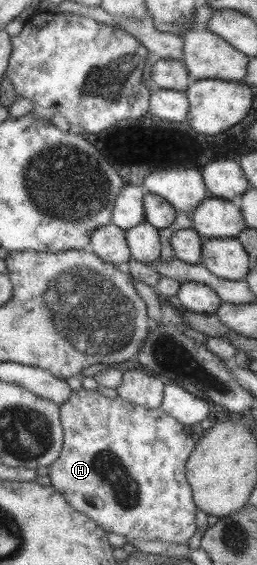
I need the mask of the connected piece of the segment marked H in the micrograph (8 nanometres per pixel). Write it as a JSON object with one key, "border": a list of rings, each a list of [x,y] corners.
{"border":[[[79,389],[72,391],[69,398],[60,404],[60,425],[63,433],[62,447],[57,458],[48,466],[48,477],[50,486],[63,496],[63,499],[75,511],[85,514],[90,520],[96,523],[105,533],[113,533],[125,538],[127,543],[131,541],[159,541],[187,546],[187,541],[195,532],[195,504],[193,503],[191,488],[185,478],[185,461],[193,452],[196,441],[183,431],[183,425],[177,422],[172,416],[165,414],[160,408],[148,409],[135,406],[122,398],[108,398],[96,390]]]}

